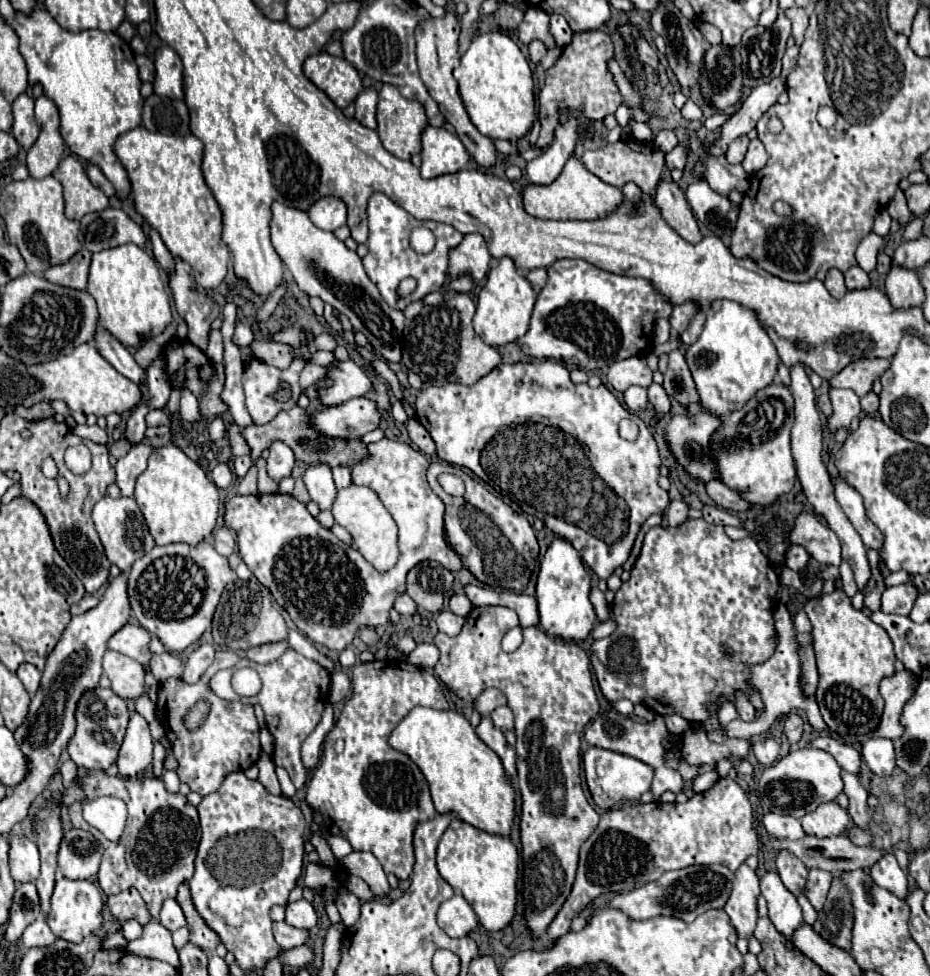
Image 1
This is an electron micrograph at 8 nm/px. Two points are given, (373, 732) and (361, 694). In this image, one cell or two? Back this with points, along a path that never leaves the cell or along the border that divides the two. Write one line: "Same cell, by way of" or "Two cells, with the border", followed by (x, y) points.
Same cell, by way of (376, 724)

